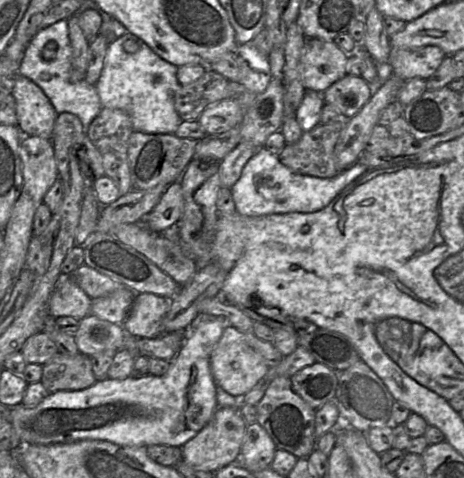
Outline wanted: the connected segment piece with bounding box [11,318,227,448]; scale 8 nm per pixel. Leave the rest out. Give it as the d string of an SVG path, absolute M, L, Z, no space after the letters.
M211 318L190 330L165 375L151 374L142 378L97 381L80 391L58 391L49 394L37 406L27 408L17 405L11 408L11 423L23 445L68 444L82 440L107 441L119 446L165 445L183 447L204 428L219 408L216 399L217 385L210 367L210 356L220 340L226 322Z

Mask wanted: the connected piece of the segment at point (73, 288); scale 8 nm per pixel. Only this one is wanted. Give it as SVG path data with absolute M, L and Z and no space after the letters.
M60 273L50 296L49 314L55 318L71 316L80 321L91 313L91 303L70 275Z

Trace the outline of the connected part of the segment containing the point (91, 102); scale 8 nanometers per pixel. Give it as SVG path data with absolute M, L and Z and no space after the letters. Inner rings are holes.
M61 19L40 29L30 40L20 62L18 75L27 77L38 85L50 100L56 113L69 112L75 114L86 129L99 114L102 105L95 85L89 84L85 79L72 82L71 70L72 46L69 39L68 24L66 19ZM51 40L57 43L57 50L53 59L46 60L43 58L42 52L46 43Z

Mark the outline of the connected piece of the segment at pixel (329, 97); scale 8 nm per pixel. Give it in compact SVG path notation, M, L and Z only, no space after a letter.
M345 75L321 95L325 105L330 105L343 120L355 116L368 102L374 87L361 76Z

